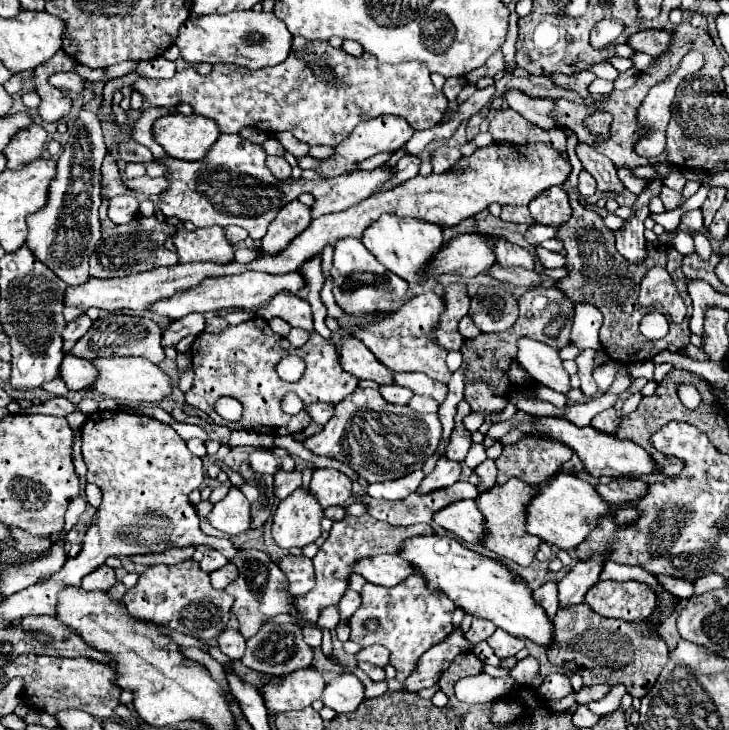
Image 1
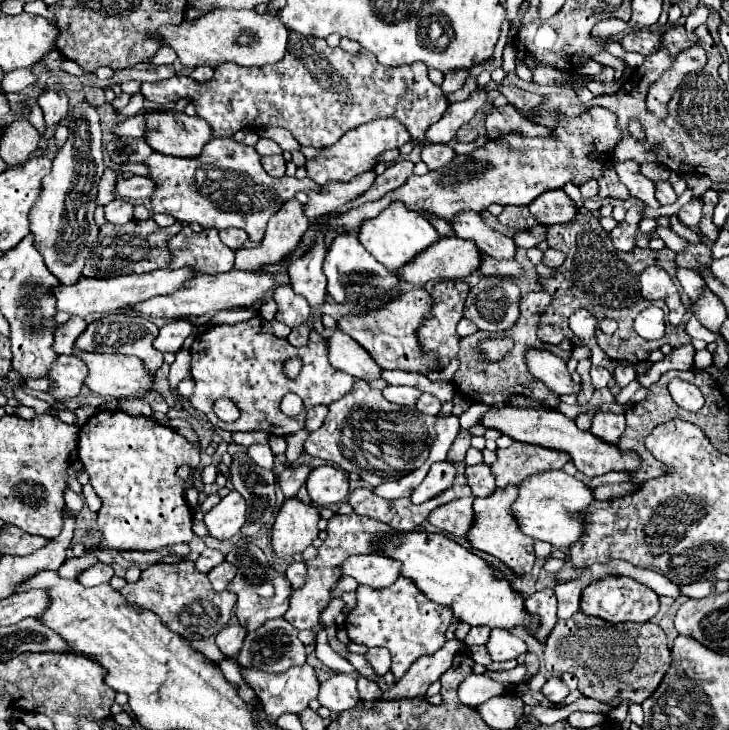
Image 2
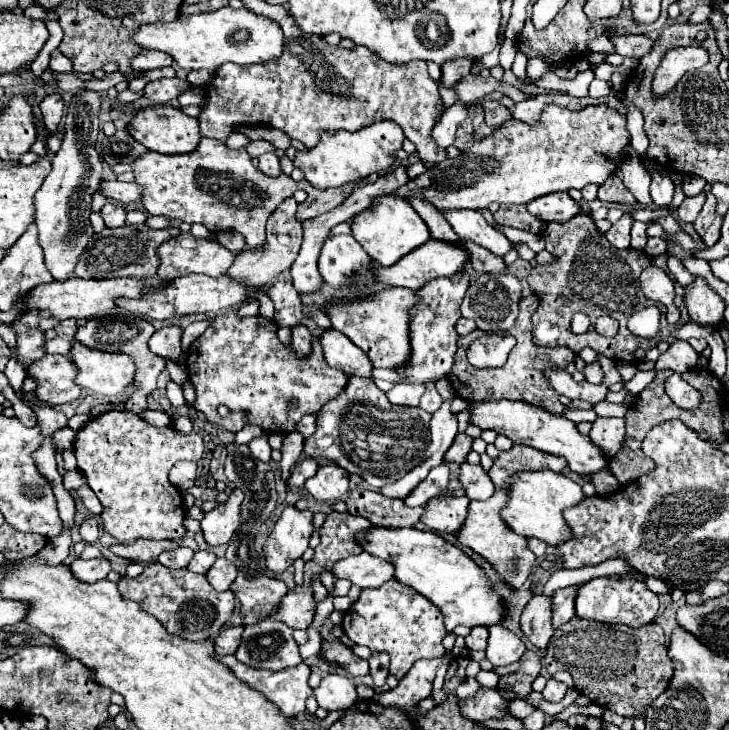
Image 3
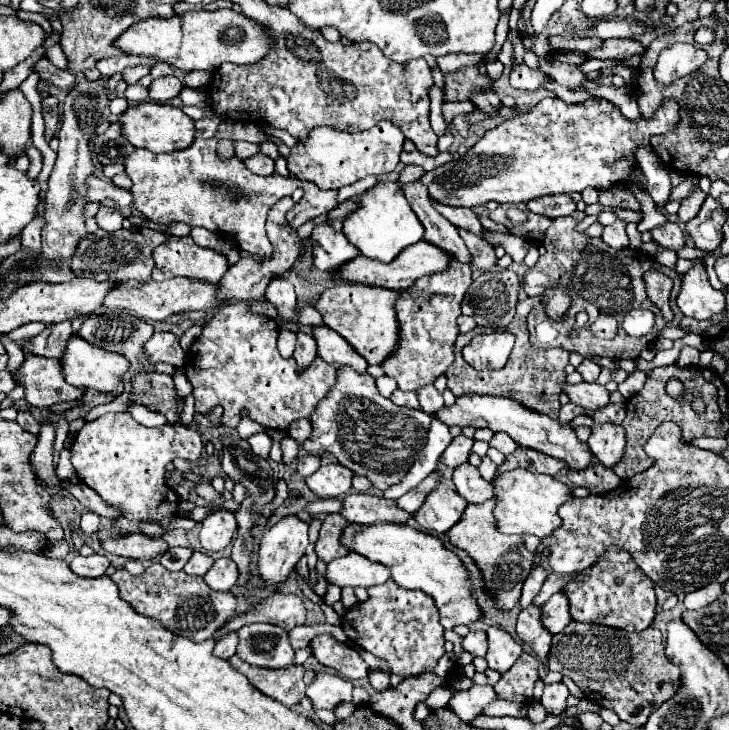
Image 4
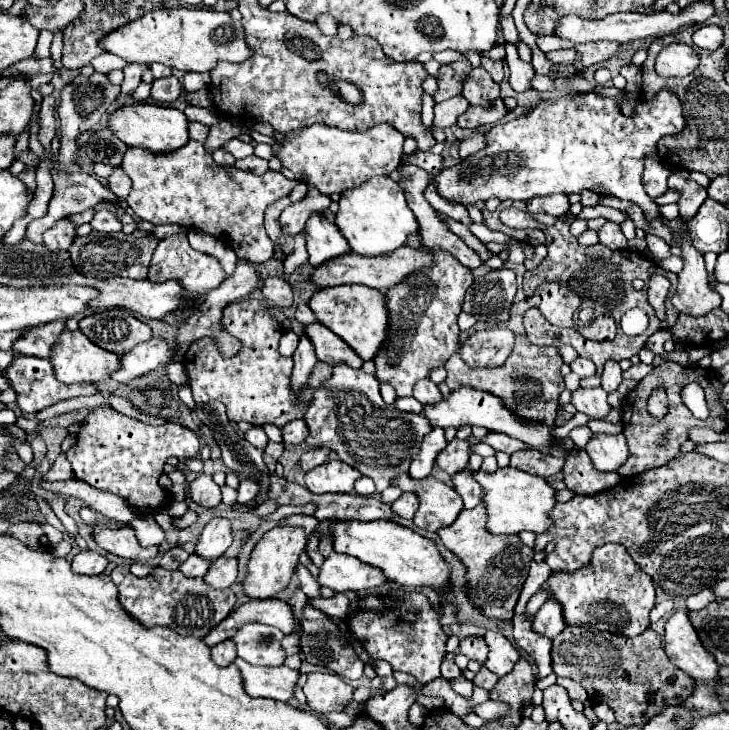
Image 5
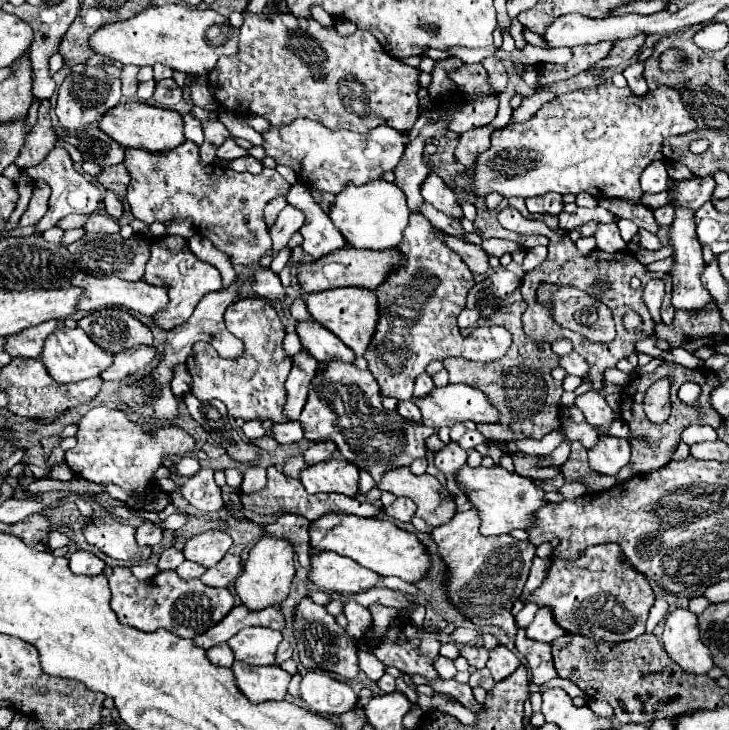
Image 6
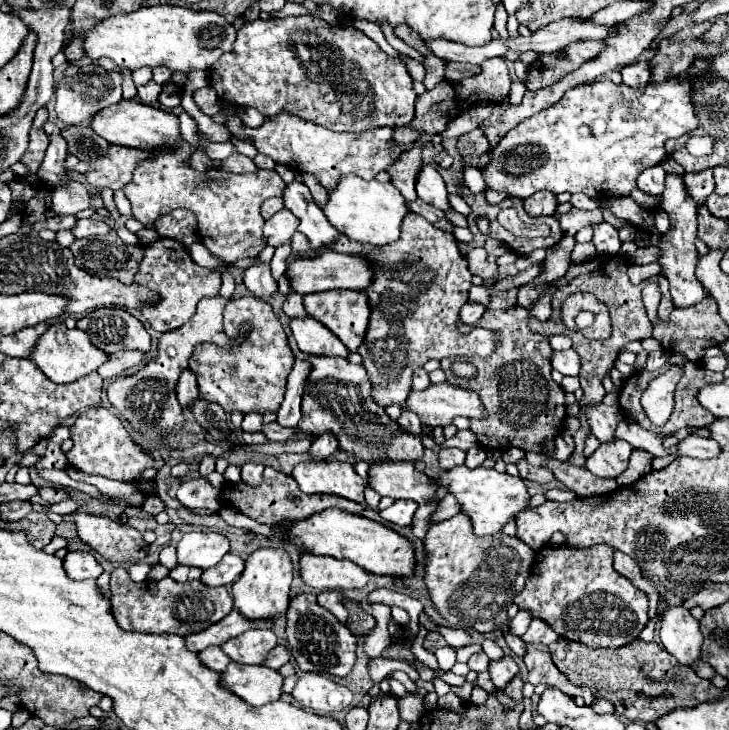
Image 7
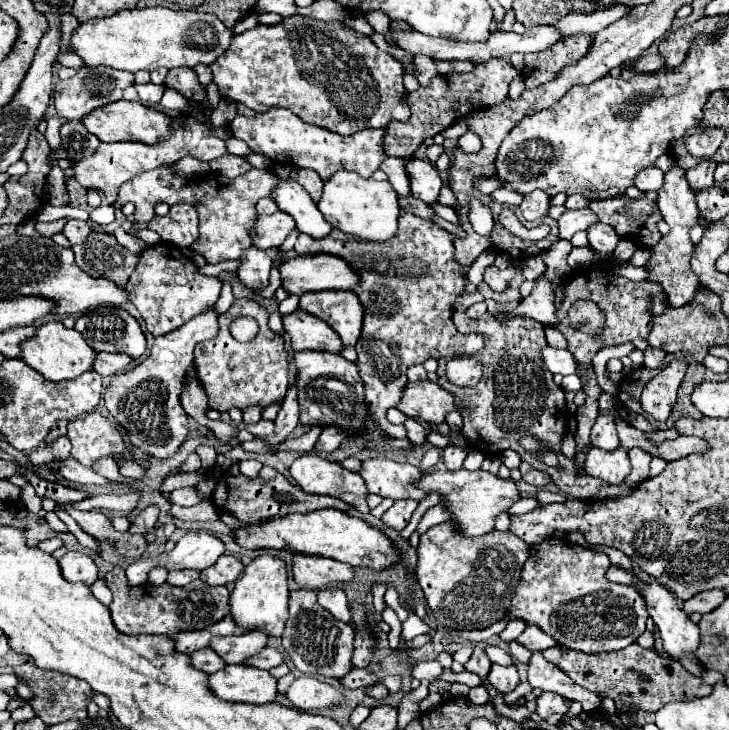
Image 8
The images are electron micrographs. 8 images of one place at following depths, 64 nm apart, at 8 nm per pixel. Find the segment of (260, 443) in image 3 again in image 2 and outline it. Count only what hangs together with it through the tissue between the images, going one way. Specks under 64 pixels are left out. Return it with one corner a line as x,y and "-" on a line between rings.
252,444
252,446
248,446
248,454
250,454
250,458
258,466
262,466
266,470
272,470
272,466
274,466
274,454
272,454
268,444

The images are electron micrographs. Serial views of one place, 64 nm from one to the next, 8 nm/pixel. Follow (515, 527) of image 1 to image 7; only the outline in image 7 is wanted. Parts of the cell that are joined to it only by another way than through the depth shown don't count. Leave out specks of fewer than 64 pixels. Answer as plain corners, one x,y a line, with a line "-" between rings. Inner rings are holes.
462,512
456,514
450,520
444,520
440,524
432,524
424,536
424,552
428,556
424,564
424,584
428,588
430,600
436,608
436,612
452,626
452,628
462,628
462,630
478,630
478,632
488,632
500,626
504,632
508,628
508,616
506,610
514,602
514,596
524,588
524,582
528,578
528,572
534,562
534,550
524,544
518,538
510,536
484,536
478,538
472,532
468,516
-
504,634
506,636
506,644
508,644
508,648
516,654
516,656
520,656
520,658
524,658
526,654
526,644
518,638
518,636
508,636
508,634

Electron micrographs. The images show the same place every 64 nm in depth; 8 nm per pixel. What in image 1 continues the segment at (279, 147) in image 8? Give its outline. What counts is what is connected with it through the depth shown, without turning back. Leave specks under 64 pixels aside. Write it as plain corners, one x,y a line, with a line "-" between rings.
378,116
376,120
366,120
362,124
358,124
352,134
342,140
334,150
334,154
326,160
320,160
320,164
314,168
322,178
334,178
334,176
340,176
340,174
350,174
356,170
356,164
374,156
374,154
380,154
380,152
394,152
398,148
402,148
412,136
412,128
408,128
408,122
406,120
400,120
398,116

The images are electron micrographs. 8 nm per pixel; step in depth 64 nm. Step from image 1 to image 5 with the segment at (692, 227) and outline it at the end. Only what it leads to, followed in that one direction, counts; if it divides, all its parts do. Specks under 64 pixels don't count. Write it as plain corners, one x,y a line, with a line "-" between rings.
672,174
668,178
668,188
676,190
680,194
680,200
676,204
680,208
680,216
686,218
686,220
692,218
692,216
696,216
698,208
708,198
708,190
704,186
700,186
698,182
686,180
680,174

